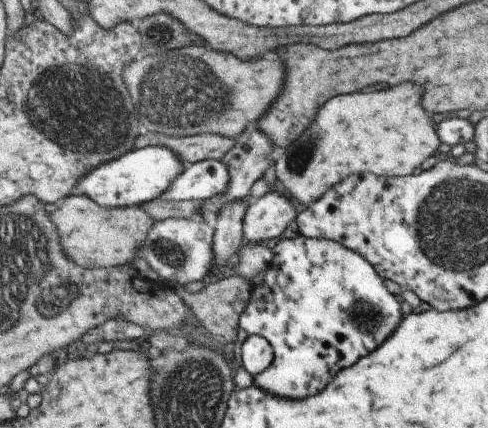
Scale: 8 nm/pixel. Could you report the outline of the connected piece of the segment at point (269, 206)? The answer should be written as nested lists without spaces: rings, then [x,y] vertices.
[[[270,190],[250,202],[243,219],[243,237],[251,243],[282,238],[287,226],[296,221],[298,212],[293,200]]]

